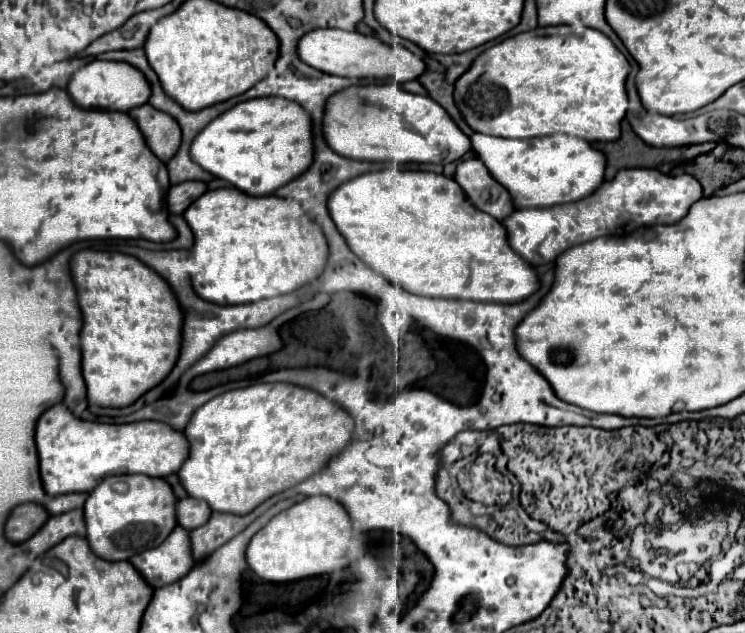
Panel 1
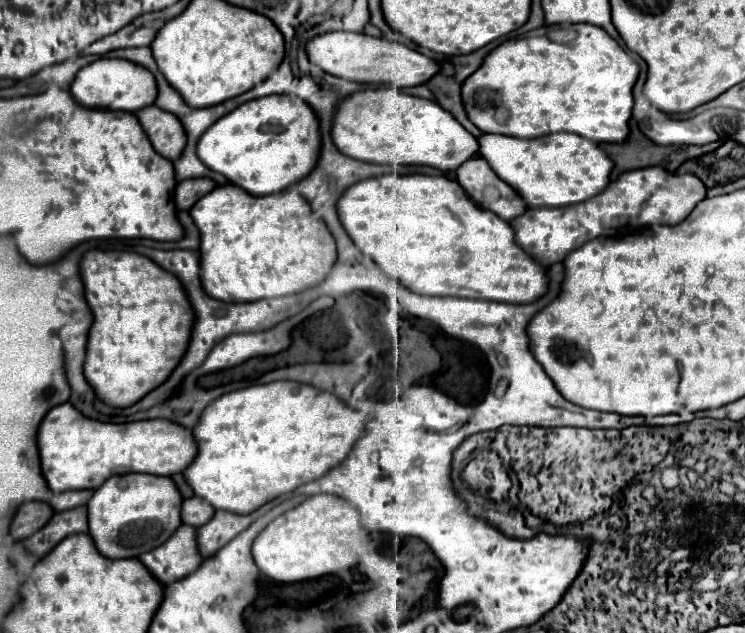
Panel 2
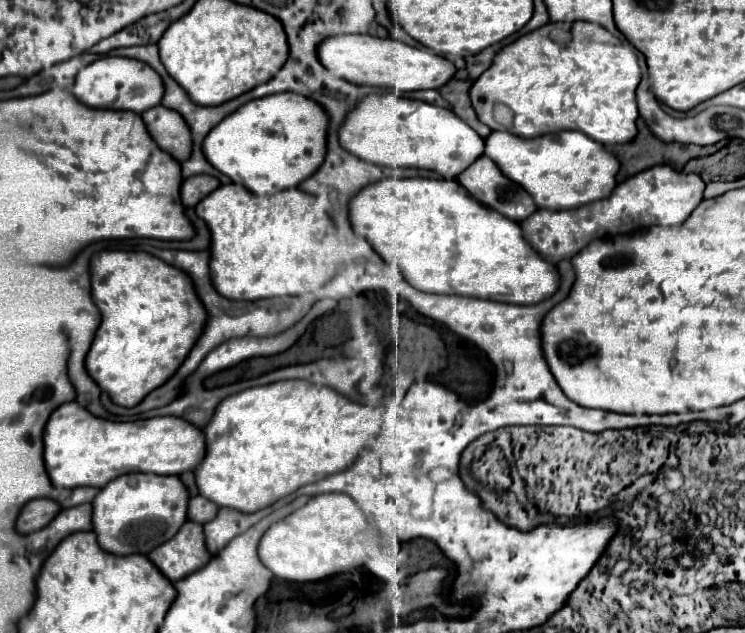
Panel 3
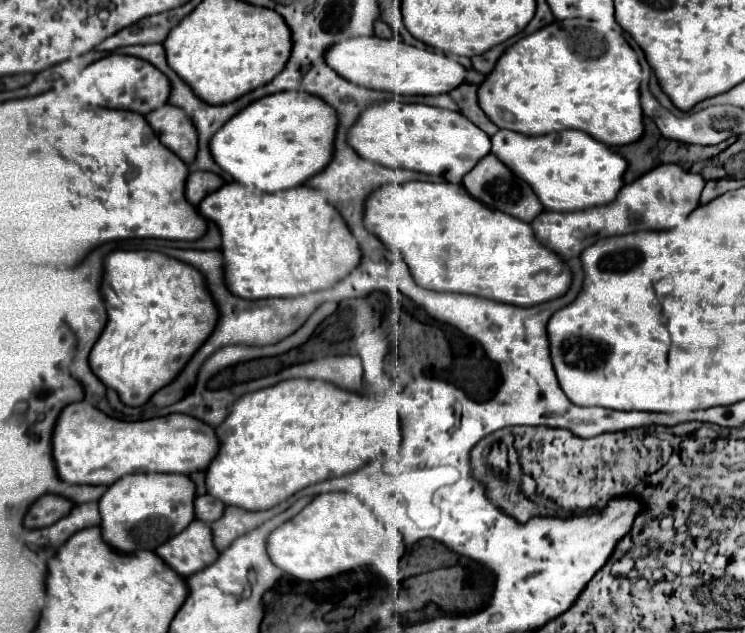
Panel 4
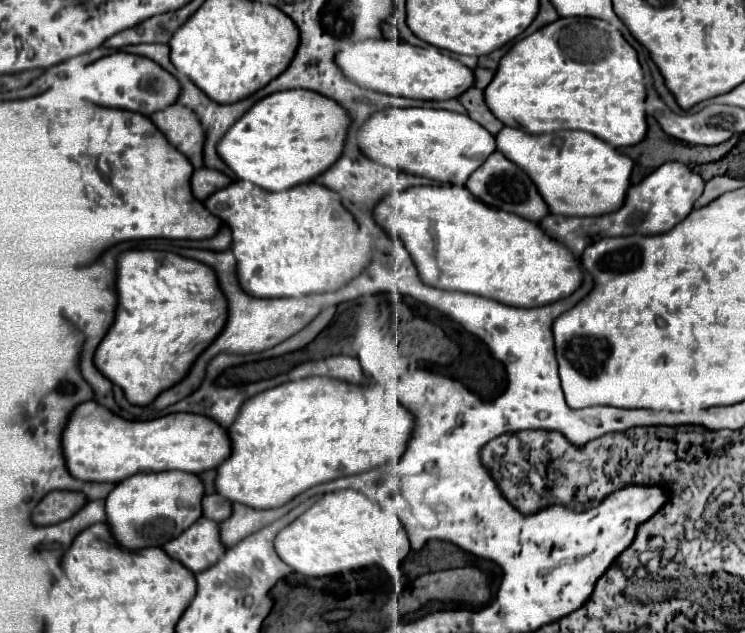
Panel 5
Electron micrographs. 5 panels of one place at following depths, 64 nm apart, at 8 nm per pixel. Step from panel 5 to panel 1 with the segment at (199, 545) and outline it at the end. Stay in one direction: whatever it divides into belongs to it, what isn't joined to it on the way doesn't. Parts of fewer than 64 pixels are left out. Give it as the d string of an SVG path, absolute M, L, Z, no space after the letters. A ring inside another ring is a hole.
M176 526L156 548L130 560L152 588L172 584L188 574L194 560L188 552L188 530Z

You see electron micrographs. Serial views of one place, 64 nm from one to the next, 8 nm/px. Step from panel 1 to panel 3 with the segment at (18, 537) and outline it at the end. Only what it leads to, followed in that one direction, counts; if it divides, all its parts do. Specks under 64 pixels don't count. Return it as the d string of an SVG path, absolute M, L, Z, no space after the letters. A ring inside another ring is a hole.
M30 500L18 516L16 530L20 534L36 532L44 528L44 524L52 522L52 516L56 516L56 512L60 512L60 506L54 500Z

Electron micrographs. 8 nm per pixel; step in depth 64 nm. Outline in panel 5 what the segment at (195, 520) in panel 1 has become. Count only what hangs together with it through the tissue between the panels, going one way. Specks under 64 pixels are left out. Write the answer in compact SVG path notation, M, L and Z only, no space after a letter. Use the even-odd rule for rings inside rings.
M216 494L202 498L202 516L208 520L214 520L214 522L226 520L230 516L230 508L232 508L230 500L224 500Z

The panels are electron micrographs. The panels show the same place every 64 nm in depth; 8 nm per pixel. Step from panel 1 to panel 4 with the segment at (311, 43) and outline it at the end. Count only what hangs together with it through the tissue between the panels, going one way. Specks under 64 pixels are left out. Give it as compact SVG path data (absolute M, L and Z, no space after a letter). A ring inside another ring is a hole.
M360 36L348 38L338 44L332 44L324 54L326 64L338 72L342 78L350 80L352 84L372 88L372 90L386 90L394 94L446 94L452 88L464 82L464 66L456 64L448 56L436 50L422 50L404 44L402 40L386 40L376 36Z

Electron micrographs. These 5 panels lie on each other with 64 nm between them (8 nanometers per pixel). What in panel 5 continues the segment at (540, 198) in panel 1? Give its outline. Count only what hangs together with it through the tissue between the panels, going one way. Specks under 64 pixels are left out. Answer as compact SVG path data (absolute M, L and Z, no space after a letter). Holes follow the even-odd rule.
M502 128L496 134L496 150L500 150L500 154L504 154L510 162L518 164L518 168L534 180L550 212L562 216L606 214L620 208L630 186L630 172L634 166L628 156L580 130L534 136L518 128Z

